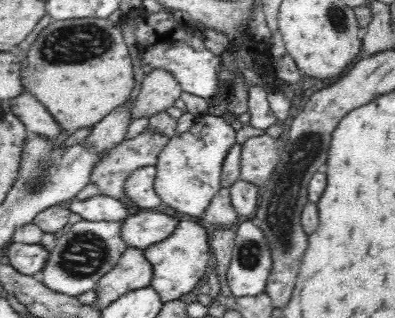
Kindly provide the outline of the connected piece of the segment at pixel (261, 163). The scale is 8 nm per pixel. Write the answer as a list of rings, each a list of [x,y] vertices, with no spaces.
[[[266,132],[246,140],[240,156],[241,180],[264,187],[280,161],[280,153],[277,140]]]

